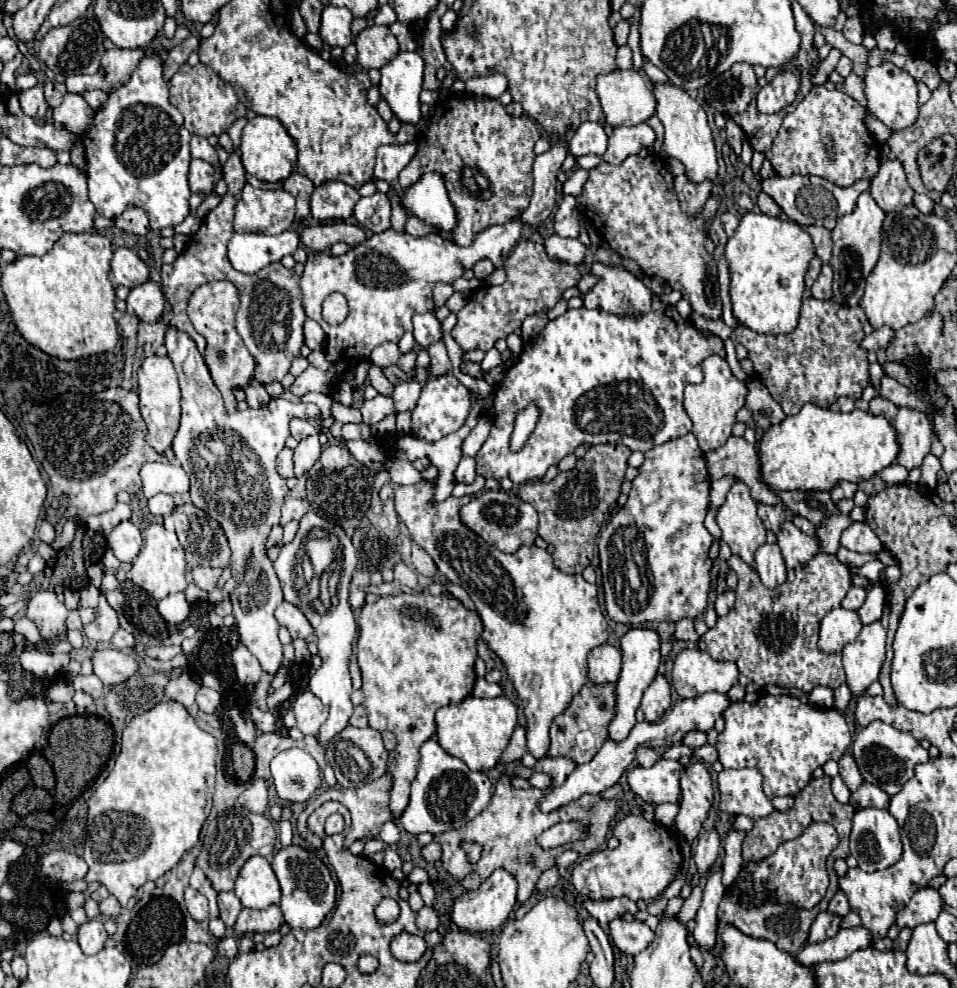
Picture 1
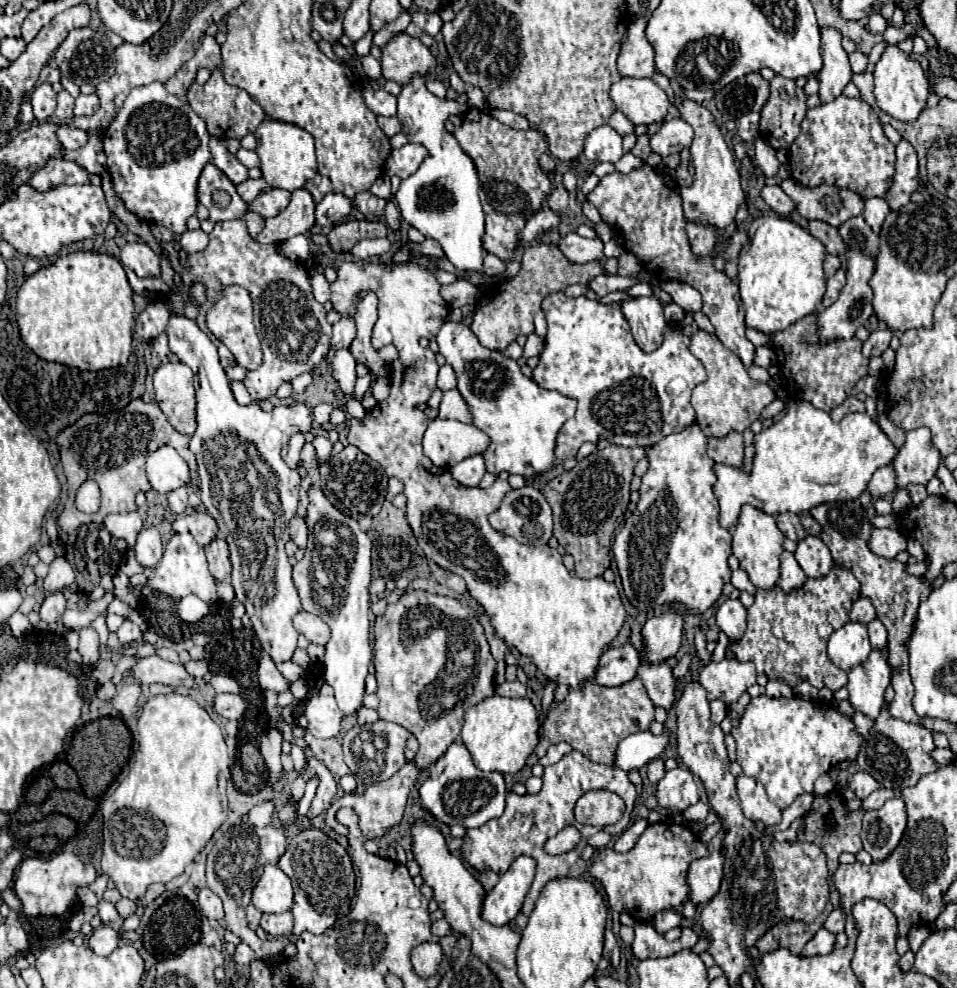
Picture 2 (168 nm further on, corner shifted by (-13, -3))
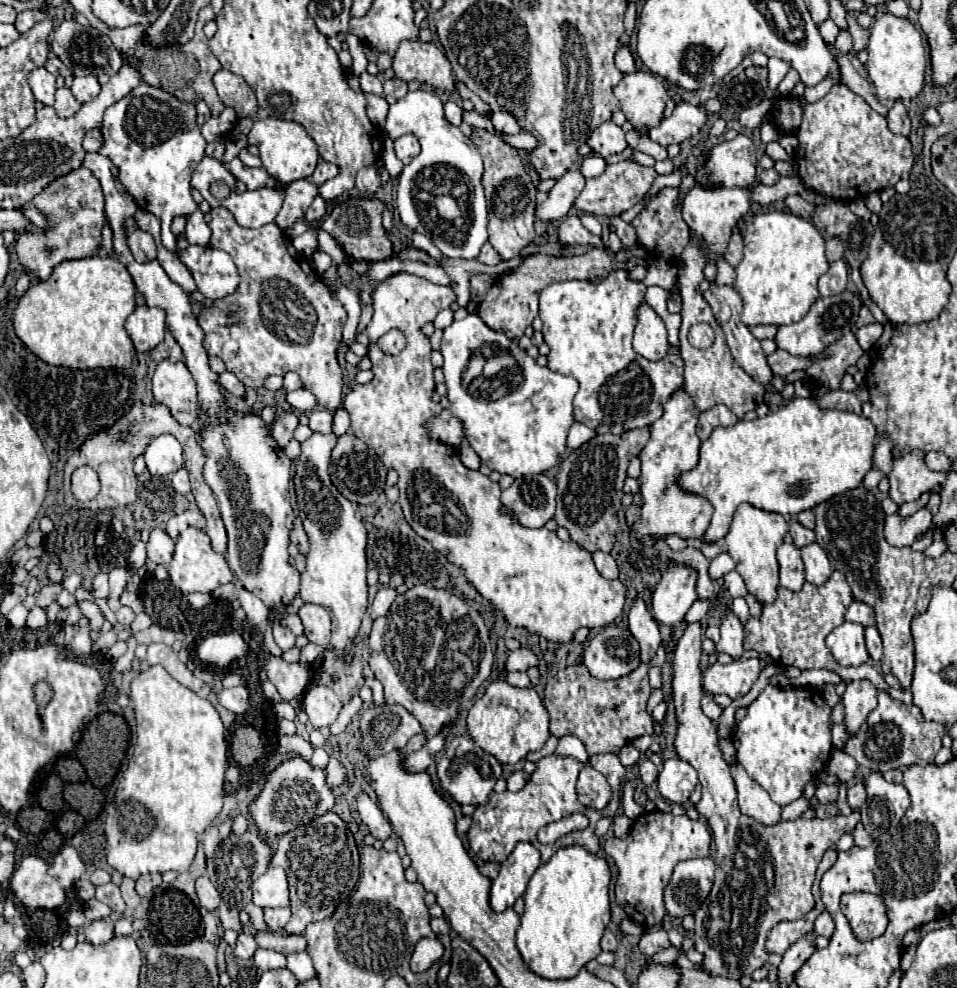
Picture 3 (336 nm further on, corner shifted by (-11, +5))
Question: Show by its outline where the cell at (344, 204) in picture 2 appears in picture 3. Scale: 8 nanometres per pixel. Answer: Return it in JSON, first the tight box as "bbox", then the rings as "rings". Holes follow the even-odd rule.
{"bbox":[304,196,328,222],"rings":[[[316,196],[314,198],[314,202],[310,204],[310,208],[306,210],[306,214],[304,214],[304,218],[306,218],[306,222],[316,222],[316,220],[322,220],[324,216],[326,216],[326,210],[328,210],[328,204],[320,198],[320,196]]]}

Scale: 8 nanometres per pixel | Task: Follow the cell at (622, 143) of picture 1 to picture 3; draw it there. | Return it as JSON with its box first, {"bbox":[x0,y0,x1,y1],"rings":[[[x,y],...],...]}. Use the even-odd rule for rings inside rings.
{"bbox":[650,102,708,146],"rings":[[[682,102],[674,108],[672,116],[664,118],[664,122],[658,128],[650,130],[650,138],[662,146],[682,144],[684,140],[698,134],[706,122],[708,122],[708,114],[704,108]]]}

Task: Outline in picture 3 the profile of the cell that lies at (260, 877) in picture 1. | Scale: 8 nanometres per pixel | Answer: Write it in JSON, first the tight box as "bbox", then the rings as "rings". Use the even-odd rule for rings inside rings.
{"bbox":[252,866,288,908],"rings":[[[270,866],[260,878],[252,882],[254,904],[260,908],[280,908],[288,906],[288,880],[284,868]]]}

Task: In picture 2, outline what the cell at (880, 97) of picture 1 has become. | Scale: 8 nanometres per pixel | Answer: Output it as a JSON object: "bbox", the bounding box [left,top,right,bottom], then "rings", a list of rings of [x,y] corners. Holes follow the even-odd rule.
{"bbox":[874,46,930,124],"rings":[[[888,46],[884,50],[884,54],[874,70],[874,96],[876,96],[876,104],[882,112],[890,114],[892,118],[896,118],[900,122],[908,122],[908,124],[918,120],[920,112],[926,106],[928,88],[930,88],[928,80],[918,62],[908,60],[908,54],[904,54],[896,46]]]}

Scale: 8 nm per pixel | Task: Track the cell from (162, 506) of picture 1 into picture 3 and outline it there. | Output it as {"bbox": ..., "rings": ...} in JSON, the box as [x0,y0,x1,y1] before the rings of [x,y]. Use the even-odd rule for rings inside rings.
{"bbox":[170,466,190,494],"rings":[[[184,466],[180,470],[176,470],[170,476],[170,480],[172,480],[172,486],[174,486],[176,492],[180,492],[180,494],[188,494],[190,492],[190,480],[188,480],[188,472],[186,472]]]}

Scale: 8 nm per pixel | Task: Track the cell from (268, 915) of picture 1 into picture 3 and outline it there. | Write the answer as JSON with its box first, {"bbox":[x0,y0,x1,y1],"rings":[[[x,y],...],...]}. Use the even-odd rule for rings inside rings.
{"bbox":[264,908,290,932],"rings":[[[266,908],[264,920],[272,932],[282,932],[290,920],[290,908]]]}

